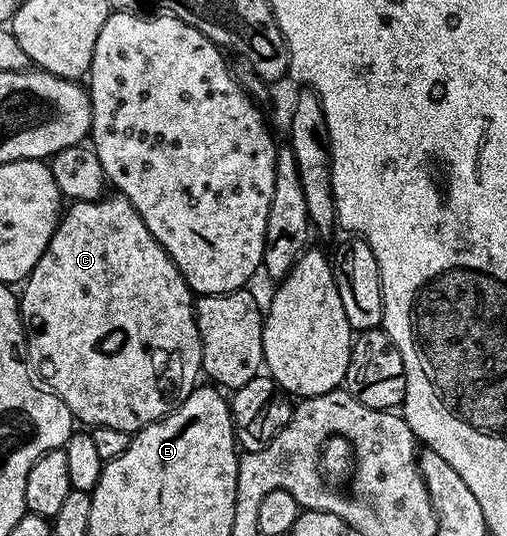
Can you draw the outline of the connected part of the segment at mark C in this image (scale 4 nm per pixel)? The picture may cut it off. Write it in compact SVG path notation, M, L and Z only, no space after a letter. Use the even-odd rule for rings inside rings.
M121 194L113 195L103 195L99 200L79 200L71 203L63 211L58 228L52 234L44 254L40 254L40 262L36 262L36 266L21 285L23 288L22 292L20 288L20 311L22 326L26 329L28 363L36 373L37 379L64 401L75 421L82 423L83 420L86 423L83 425L90 428L113 426L116 430L133 434L152 422L163 420L168 413L174 411L182 401L188 398L188 394L194 392L199 383L198 376L200 377L202 372L202 343L198 333L198 323L194 317L195 293L191 292L186 285L186 280L164 250L164 246L160 246L160 242L152 238L148 226L144 226L144 218L140 218L132 202L128 202Z

